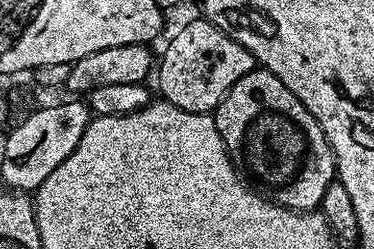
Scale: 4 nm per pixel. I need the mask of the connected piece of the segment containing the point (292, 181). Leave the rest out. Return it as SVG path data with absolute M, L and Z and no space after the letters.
M255 69L247 73L247 77L239 77L239 81L231 85L227 97L223 97L223 101L217 106L213 120L219 129L219 137L223 137L233 166L269 202L292 211L312 211L320 208L323 193L327 193L327 185L337 179L337 162L333 150L319 121L311 117L303 101L299 101L299 97L295 97L295 93L291 93L291 89L287 89L287 85L283 85L283 81L275 77L275 73Z

